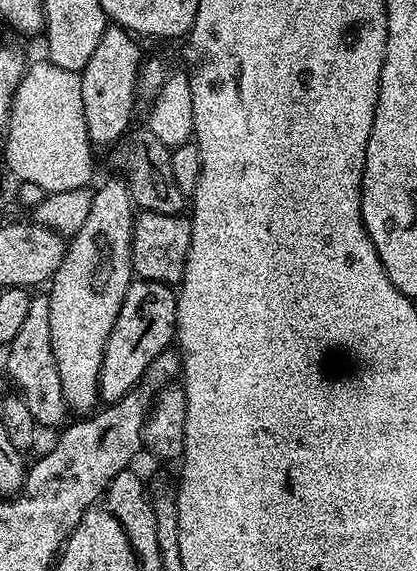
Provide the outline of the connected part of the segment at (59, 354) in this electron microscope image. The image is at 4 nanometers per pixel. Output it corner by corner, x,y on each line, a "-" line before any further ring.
118,177
111,178
98,191
97,189
91,195
91,203
89,204
89,217
85,219
85,224
81,224
81,228
75,234
70,235
67,242
67,251
61,260
61,264
57,268
57,272
49,280
51,291
46,291
49,310
49,336
52,338
53,360
56,361
57,373
61,380
61,392
64,394
66,405
76,410
76,415
87,416
92,413
100,405
99,396
99,373
101,372
101,360
105,356
105,344
109,340
109,332
113,332
113,324
117,324
117,312
121,312
121,304
125,300
125,292
131,286
133,281
133,271
131,269
131,237
135,231
136,207
131,201
130,192
127,183

